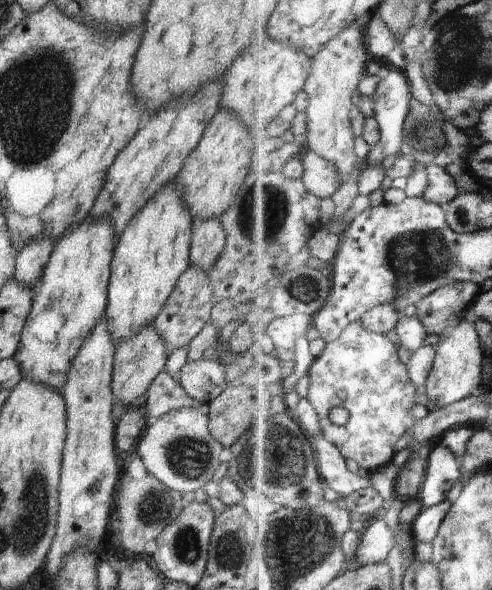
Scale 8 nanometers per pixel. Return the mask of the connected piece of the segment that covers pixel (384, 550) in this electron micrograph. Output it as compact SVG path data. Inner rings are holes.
M377 518L375 523L367 526L362 532L362 542L357 557L361 564L375 565L388 560L396 537L391 526L383 518Z

